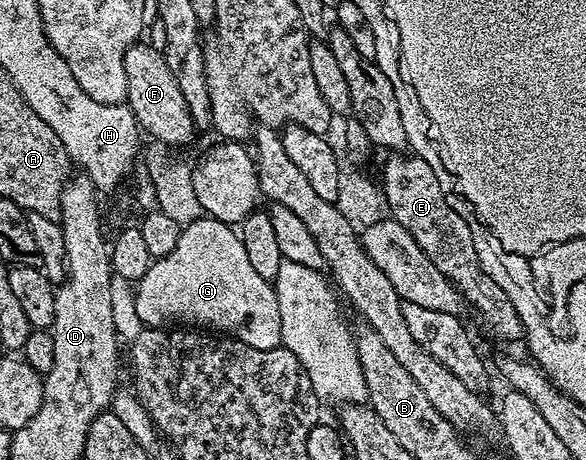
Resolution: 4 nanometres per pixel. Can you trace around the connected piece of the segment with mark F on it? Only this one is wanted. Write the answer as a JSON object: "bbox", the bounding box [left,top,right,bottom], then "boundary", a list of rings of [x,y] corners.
{"bbox":[125,43,197,145],"boundary":[[[136,43],[125,51],[125,83],[127,95],[125,103],[133,111],[140,130],[151,137],[156,137],[163,145],[187,145],[195,137],[197,126],[193,115],[177,87],[169,63],[165,63],[162,52],[151,45]]]}

